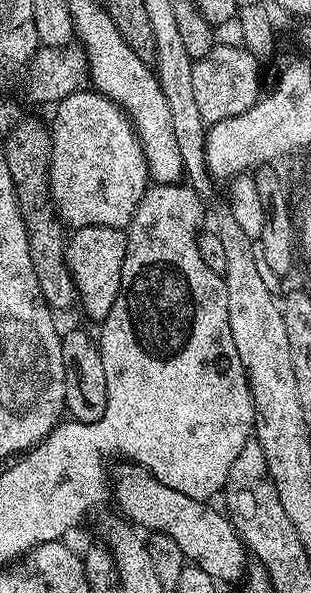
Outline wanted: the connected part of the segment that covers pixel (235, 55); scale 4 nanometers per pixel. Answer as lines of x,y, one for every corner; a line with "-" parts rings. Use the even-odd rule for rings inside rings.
218,42
209,55
192,60
192,92
195,93
196,106
202,121
207,125
223,121
227,117
239,117
239,113
247,113
247,109
255,106
263,94
262,64
244,46
236,46

